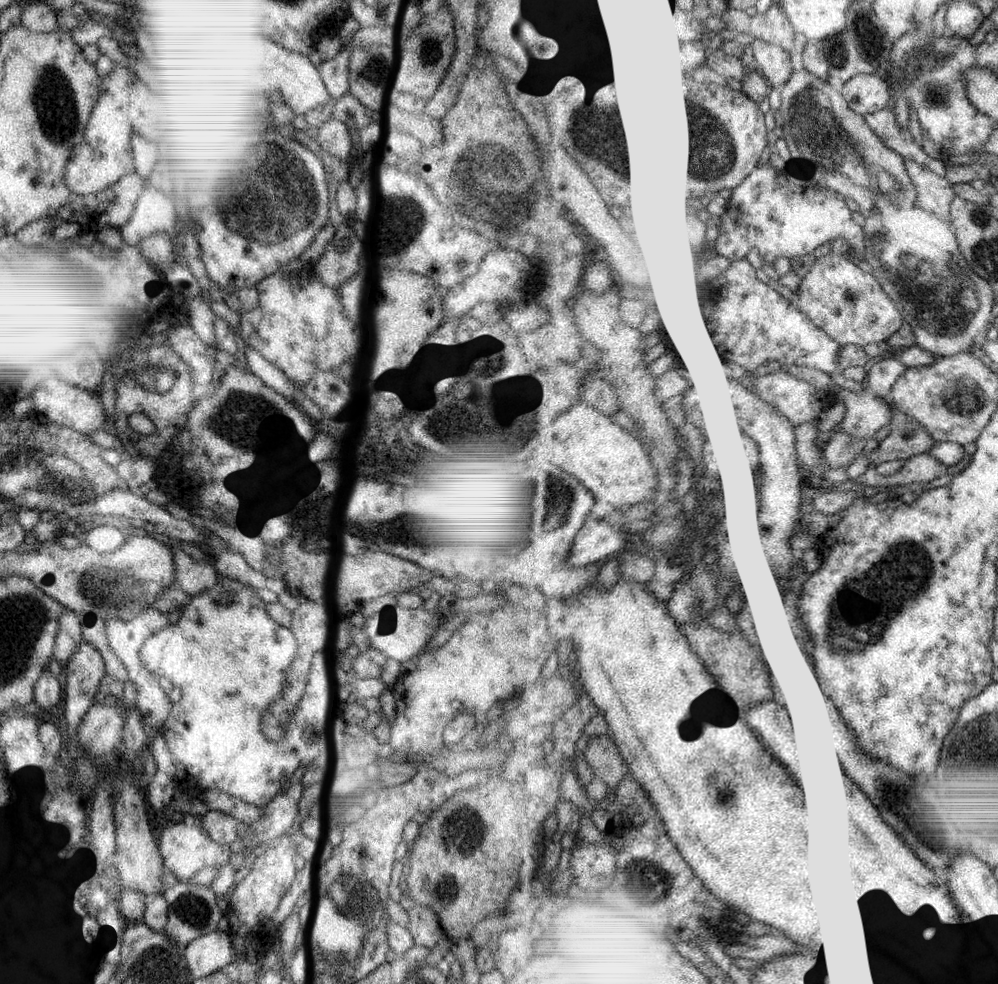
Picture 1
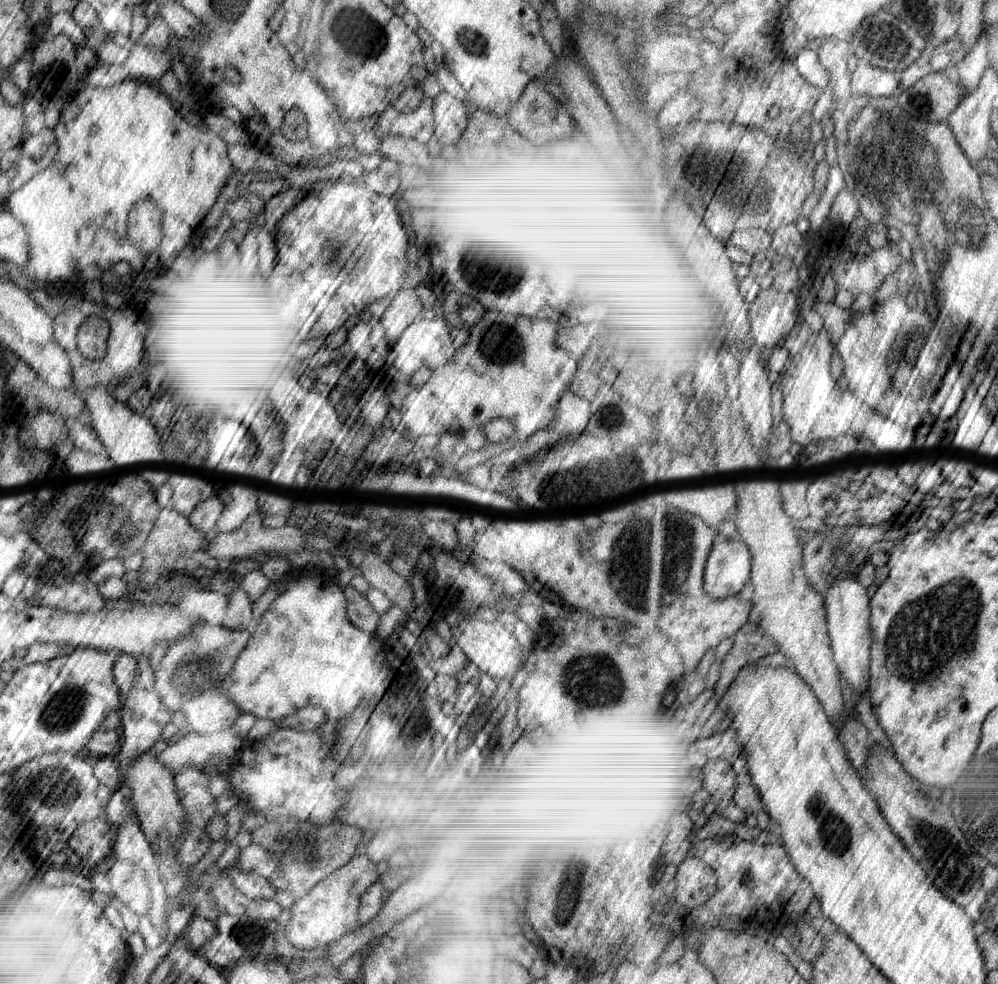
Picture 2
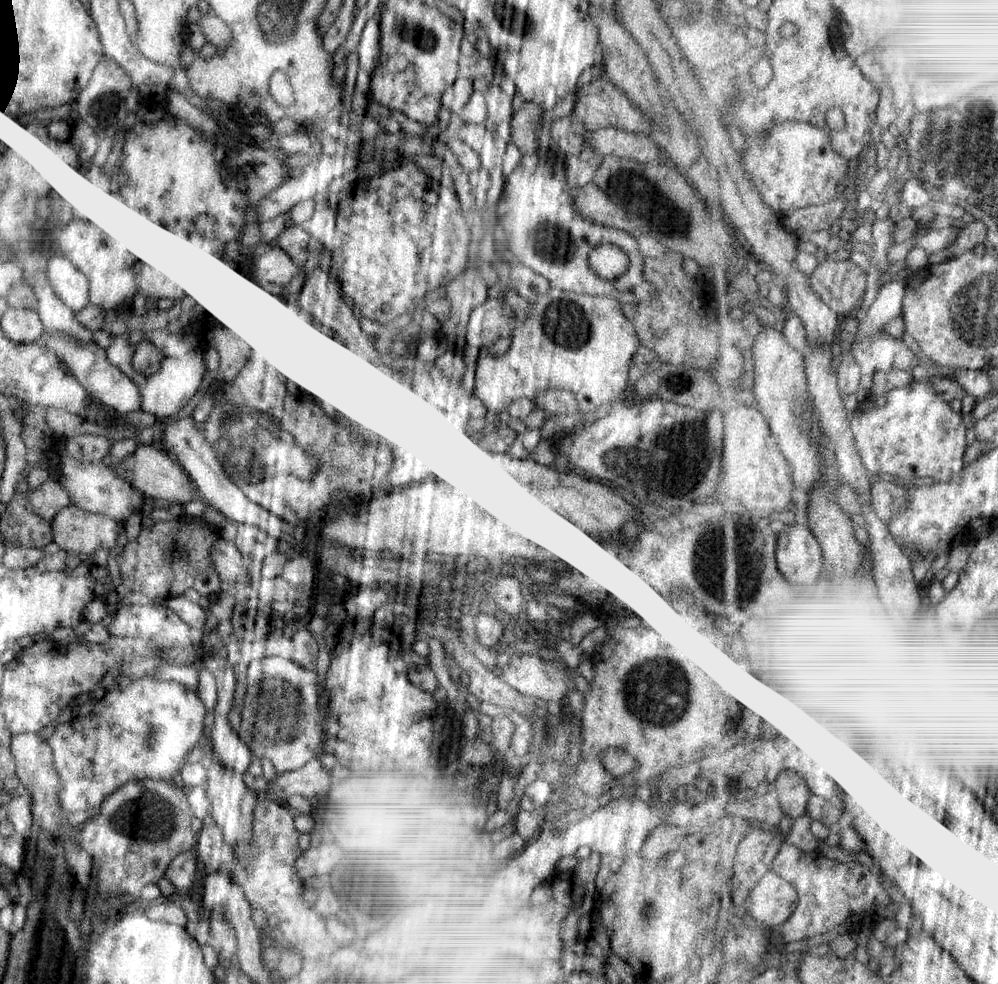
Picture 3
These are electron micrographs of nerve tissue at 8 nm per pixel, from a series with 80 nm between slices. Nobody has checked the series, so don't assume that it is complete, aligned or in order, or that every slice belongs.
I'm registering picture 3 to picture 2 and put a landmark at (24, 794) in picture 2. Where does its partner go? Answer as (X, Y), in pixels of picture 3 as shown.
(120, 827)

